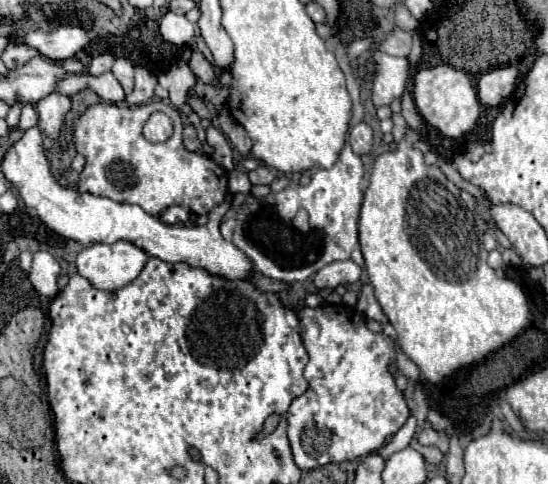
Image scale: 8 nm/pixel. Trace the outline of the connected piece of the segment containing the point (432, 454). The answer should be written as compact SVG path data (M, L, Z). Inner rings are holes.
M411 441L411 445L425 457L425 461L427 463L431 463L431 465L439 465L441 461L443 461L443 453L439 451L439 449L435 449L435 447L423 447L423 445L419 445L417 441Z

